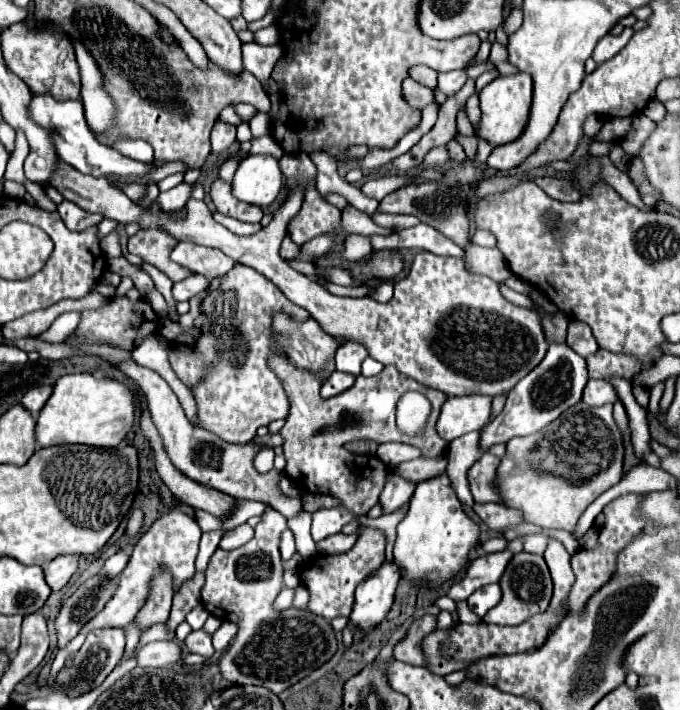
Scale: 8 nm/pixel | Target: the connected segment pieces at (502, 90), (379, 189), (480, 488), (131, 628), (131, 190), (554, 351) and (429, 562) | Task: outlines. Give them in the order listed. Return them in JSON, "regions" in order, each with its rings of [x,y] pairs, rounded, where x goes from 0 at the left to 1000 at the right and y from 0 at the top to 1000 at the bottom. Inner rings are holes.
{"regions":[[[[771,101],[759,107],[732,107],[726,115],[706,127],[706,172],[700,180],[700,192],[715,197],[724,206],[750,203],[765,194],[776,175],[779,149],[782,149],[782,110]]],[[[565,248],[565,251],[556,251],[556,254],[535,256],[531,265],[541,279],[562,282],[574,270],[579,270],[579,268],[597,262],[597,259],[603,259],[603,248]]],[[[718,637],[709,639],[700,654],[694,654],[688,665],[691,693],[700,707],[729,707],[735,710],[735,699],[729,690],[729,662],[735,656],[735,645]]],[[[196,875],[182,885],[185,893],[185,910],[181,921],[181,928],[188,927],[200,914],[203,901],[206,900],[206,889],[200,875]]],[[[184,259],[178,268],[197,285],[212,279],[212,262],[209,259]]],[[[809,482],[806,496],[800,501],[800,507],[791,513],[791,518],[785,518],[776,530],[771,530],[747,555],[744,561],[744,572],[741,577],[726,589],[726,594],[712,606],[709,611],[709,628],[718,631],[721,625],[744,625],[750,617],[756,614],[776,614],[782,608],[791,608],[797,600],[803,600],[806,594],[818,592],[835,572],[844,572],[853,566],[856,561],[856,549],[865,538],[865,521],[862,521],[862,507],[856,501],[850,501],[832,482]]],[[[647,668],[641,673],[618,679],[603,704],[603,718],[597,730],[582,744],[582,763],[576,780],[579,792],[588,800],[588,811],[603,820],[626,820],[629,828],[647,828],[691,792],[691,777],[700,775],[703,769],[706,769],[706,741],[697,732],[691,732],[688,724],[679,718],[679,710],[671,701],[671,693],[665,690],[659,670]]]]}

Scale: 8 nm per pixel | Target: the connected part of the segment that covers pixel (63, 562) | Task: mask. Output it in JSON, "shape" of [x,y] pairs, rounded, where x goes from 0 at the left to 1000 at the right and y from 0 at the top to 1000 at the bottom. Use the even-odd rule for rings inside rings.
{"shape":[[[112,780],[79,786],[79,789],[74,789],[71,794],[62,797],[68,823],[71,823],[79,834],[82,834],[82,831],[91,831],[91,828],[100,823],[100,817],[103,817],[106,808],[112,806],[112,800],[115,800],[115,783],[112,783]]]}

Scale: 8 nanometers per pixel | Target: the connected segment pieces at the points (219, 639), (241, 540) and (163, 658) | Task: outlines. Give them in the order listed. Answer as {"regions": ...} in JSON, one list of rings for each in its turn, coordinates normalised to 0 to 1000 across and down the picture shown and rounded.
{"regions":[[[[329,873],[326,876],[326,882],[315,890],[315,913],[318,915],[326,915],[326,913],[332,913],[335,907],[338,907],[338,901],[347,896],[347,890],[350,890],[350,885],[347,885],[347,879],[341,879],[341,876],[335,876],[335,873]]],[[[356,738],[356,741],[344,744],[344,746],[335,746],[335,749],[326,755],[326,761],[324,761],[324,772],[329,772],[329,775],[350,772],[350,769],[362,766],[371,755],[374,755],[374,746],[371,746],[365,738]]],[[[256,901],[250,904],[224,904],[212,910],[203,921],[203,938],[215,941],[241,941],[241,938],[256,938],[259,932],[268,930],[268,910],[259,907]]]]}

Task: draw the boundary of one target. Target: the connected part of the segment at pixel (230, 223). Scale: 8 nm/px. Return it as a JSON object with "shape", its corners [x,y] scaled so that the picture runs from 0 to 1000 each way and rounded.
{"shape":[[[315,299],[312,304],[315,304],[315,310],[318,310],[321,315],[326,315],[329,321],[335,321],[338,327],[353,330],[353,332],[368,332],[368,330],[374,330],[374,327],[379,327],[379,324],[385,321],[382,315],[362,315],[362,313],[353,313],[353,310],[335,307],[335,304],[324,301],[324,299]]]}

